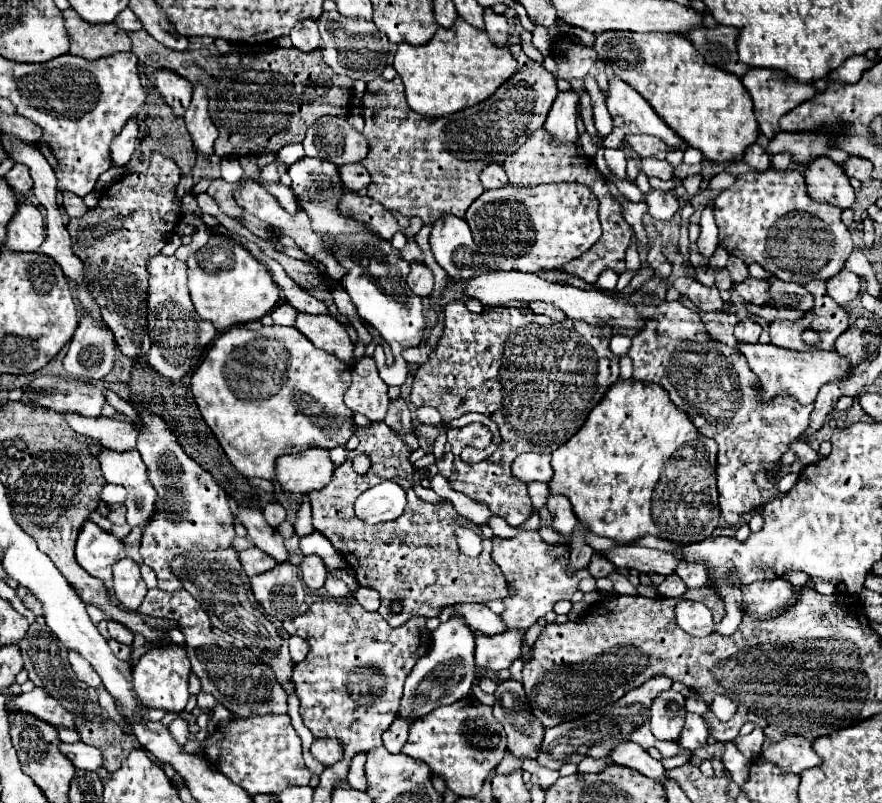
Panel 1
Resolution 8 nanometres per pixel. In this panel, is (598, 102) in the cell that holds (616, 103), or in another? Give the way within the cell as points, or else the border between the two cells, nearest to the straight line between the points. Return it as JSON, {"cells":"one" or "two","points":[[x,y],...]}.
{"cells":"two","points":[[605,93],[605,105],[611,114],[611,119],[613,119],[613,130],[603,141],[603,145],[606,148]]}

